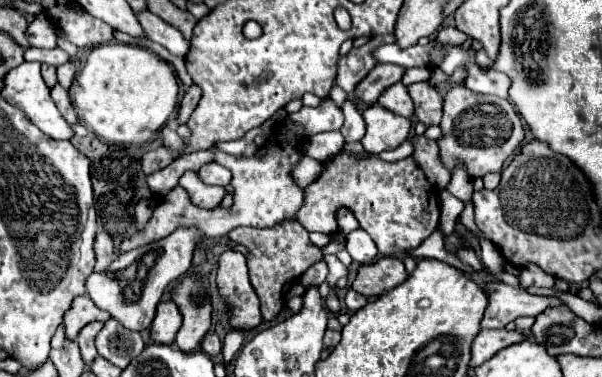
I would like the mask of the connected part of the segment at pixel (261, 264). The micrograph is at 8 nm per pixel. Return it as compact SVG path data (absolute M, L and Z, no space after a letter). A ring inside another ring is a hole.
M280 222L272 228L234 228L228 238L248 248L248 274L254 292L260 298L264 320L274 320L284 308L284 284L294 284L316 262L322 260L322 252L310 242L308 232L298 222Z

